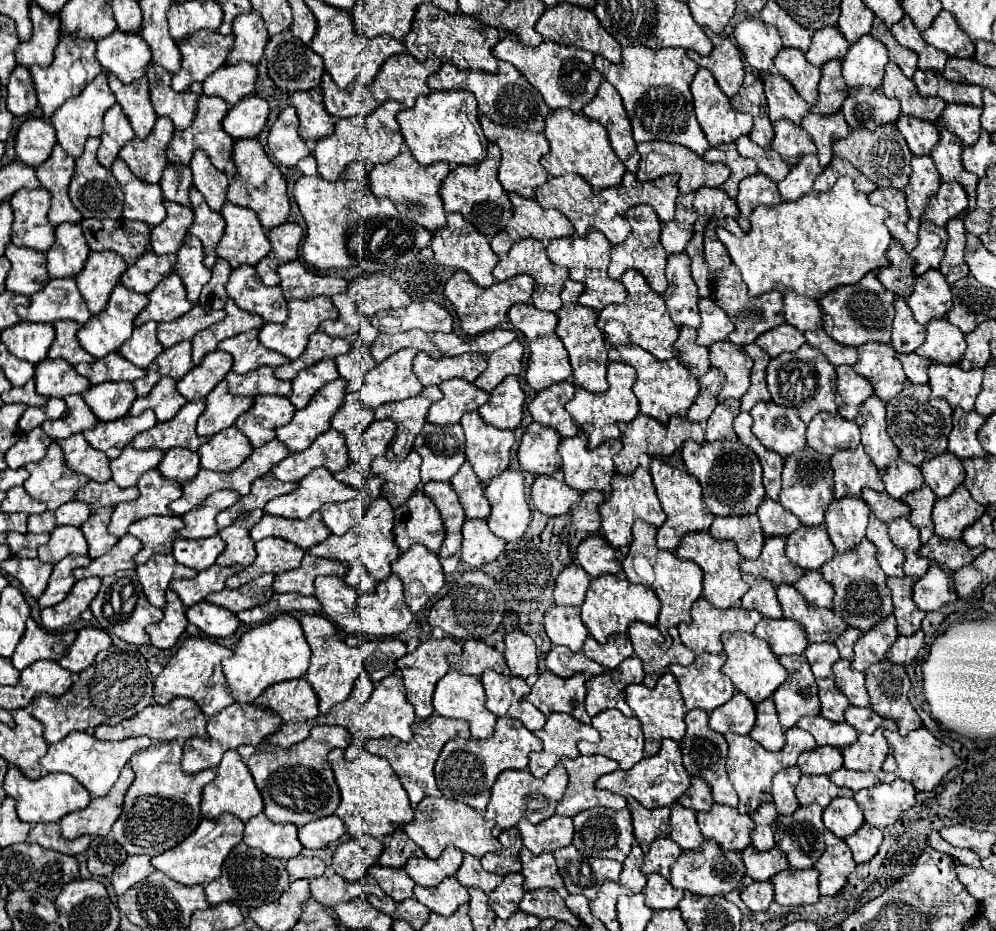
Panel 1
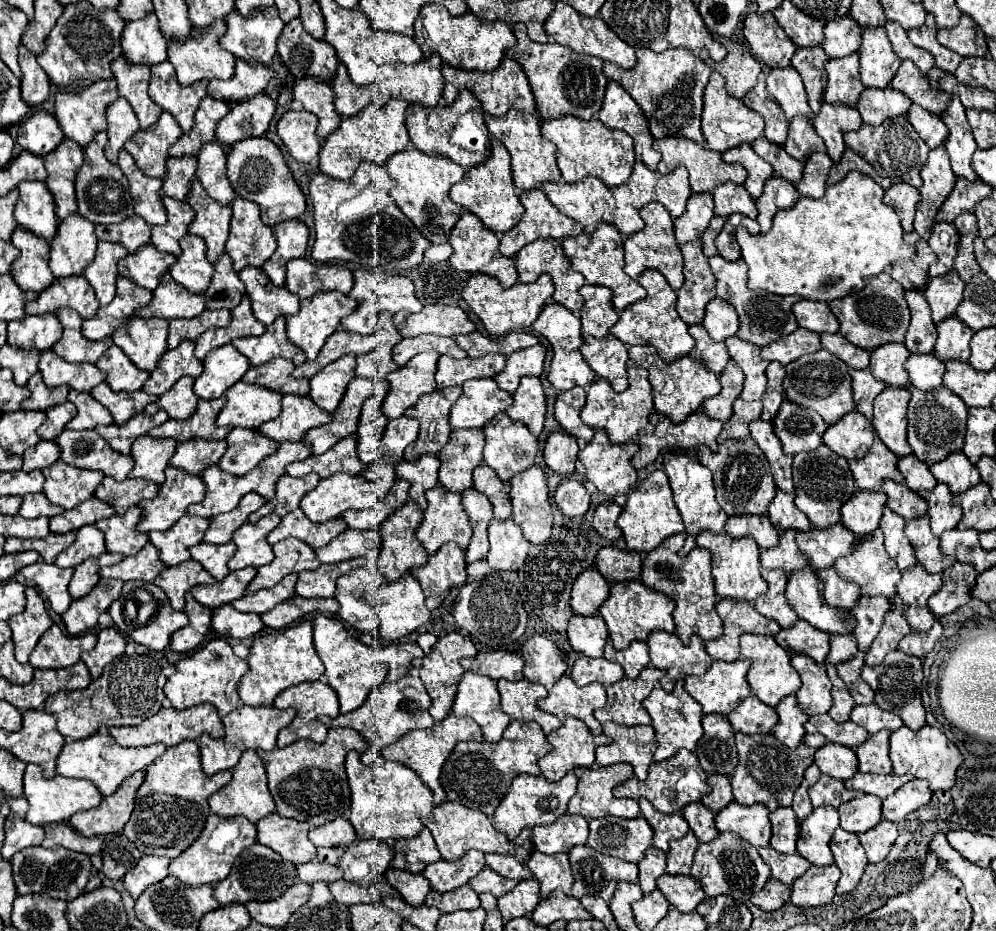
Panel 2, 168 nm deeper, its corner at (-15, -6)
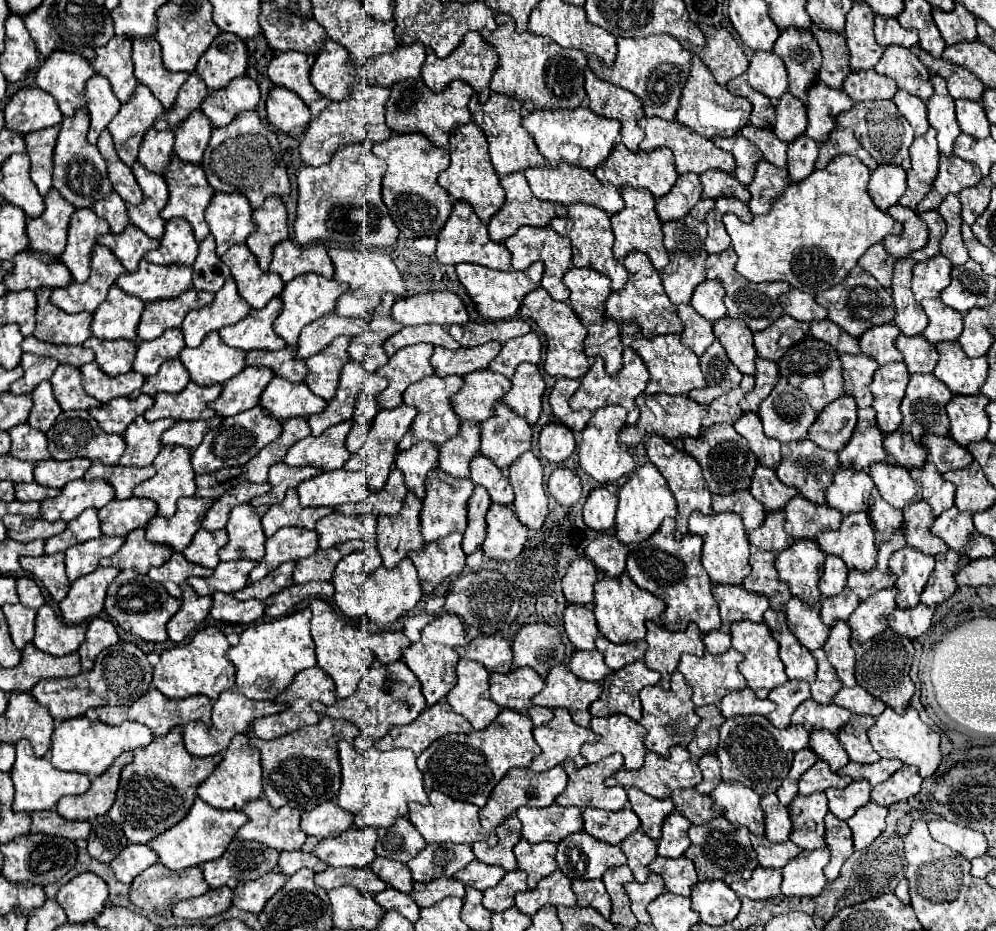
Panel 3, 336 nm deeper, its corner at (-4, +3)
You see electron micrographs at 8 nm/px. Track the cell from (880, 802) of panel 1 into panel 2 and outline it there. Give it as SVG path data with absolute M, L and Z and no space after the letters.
M911 780L903 788L899 788L893 796L883 800L883 818L891 822L903 820L909 812L929 804L931 790L925 780Z

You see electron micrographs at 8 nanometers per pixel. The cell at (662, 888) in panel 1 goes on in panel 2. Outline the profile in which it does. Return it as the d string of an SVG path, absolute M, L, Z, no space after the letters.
M663 874L657 880L657 888L665 894L673 908L679 908L679 912L693 912L705 898L701 884L693 876Z

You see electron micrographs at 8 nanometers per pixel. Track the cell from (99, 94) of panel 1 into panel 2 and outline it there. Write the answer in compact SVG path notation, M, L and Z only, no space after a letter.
M113 78L97 80L95 84L83 88L83 92L57 92L55 94L55 118L59 120L63 134L81 146L89 144L97 132L103 132L107 128L105 110L113 100L117 100L117 96L119 96L117 82Z

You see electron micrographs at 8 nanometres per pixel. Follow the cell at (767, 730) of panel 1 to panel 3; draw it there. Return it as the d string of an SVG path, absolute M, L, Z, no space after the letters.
M786 681L784 685L778 685L776 689L772 689L768 693L768 699L774 701L778 707L776 711L772 711L768 715L768 721L778 727L784 729L790 725L790 715L792 711L810 697L810 685L806 683L796 683L796 681Z

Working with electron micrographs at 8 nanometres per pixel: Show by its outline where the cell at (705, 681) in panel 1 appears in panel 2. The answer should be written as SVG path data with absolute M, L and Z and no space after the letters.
M747 658L735 662L713 662L703 676L687 676L685 690L703 706L705 714L717 712L727 716L747 696L751 696L745 678L749 664L751 660Z

